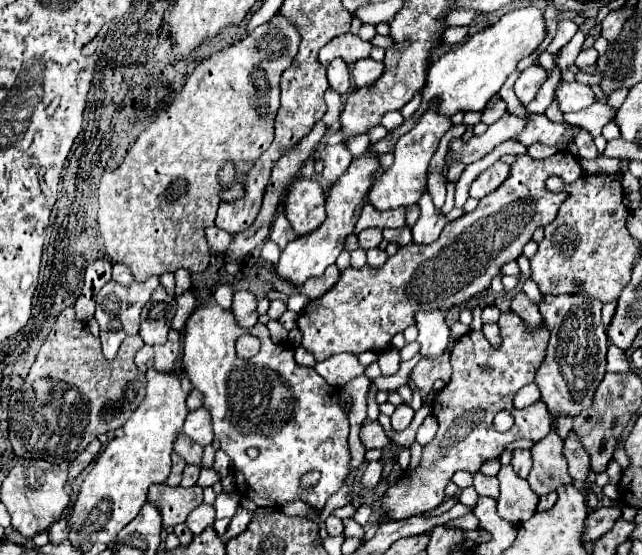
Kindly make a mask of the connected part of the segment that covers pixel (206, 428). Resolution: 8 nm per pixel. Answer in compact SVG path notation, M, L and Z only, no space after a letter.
M204 409L190 411L186 421L184 421L184 433L202 447L212 445L214 433L212 433L212 427L210 427L210 415Z

